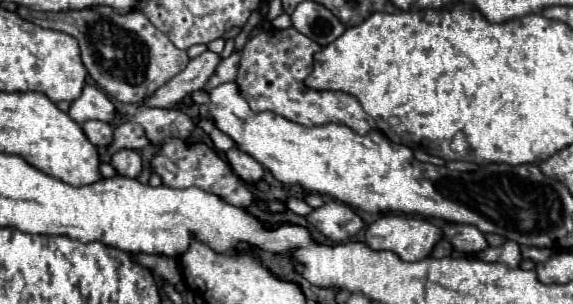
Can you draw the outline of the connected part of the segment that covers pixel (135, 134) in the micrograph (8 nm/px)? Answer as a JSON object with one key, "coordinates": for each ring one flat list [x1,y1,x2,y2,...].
{"coordinates":[[124,122,118,128,114,128,114,142,110,144,110,154,122,150,122,148,132,148,132,150,142,150,150,142,142,130,140,124,134,122]]}

